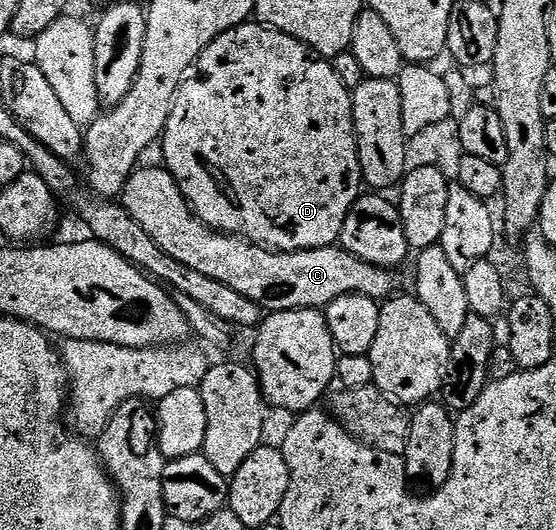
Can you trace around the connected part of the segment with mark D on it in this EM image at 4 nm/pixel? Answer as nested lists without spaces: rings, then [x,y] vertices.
[[[243,23],[235,29],[222,33],[194,62],[189,73],[182,79],[178,94],[174,97],[174,106],[168,115],[166,129],[161,135],[165,169],[176,179],[180,191],[195,217],[205,225],[220,233],[232,233],[253,241],[255,245],[264,245],[268,249],[277,249],[279,253],[295,253],[301,249],[323,249],[334,245],[342,236],[344,219],[348,211],[361,196],[364,182],[359,163],[358,143],[354,131],[353,94],[339,80],[333,64],[319,56],[310,46],[302,44],[279,29],[269,28],[261,23]]]

